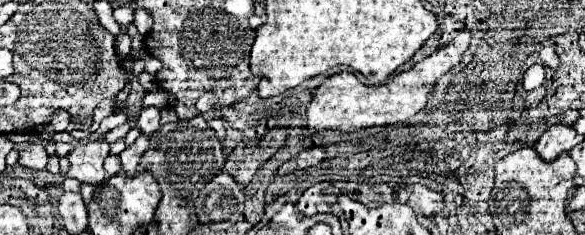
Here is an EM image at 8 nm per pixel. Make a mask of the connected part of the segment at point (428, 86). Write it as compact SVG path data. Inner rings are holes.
M462 30L456 40L432 56L420 60L416 66L412 66L406 72L396 74L386 84L380 86L364 86L358 82L358 78L352 72L338 72L330 78L326 78L312 94L312 102L306 108L310 130L340 130L340 132L356 132L358 128L370 128L370 126L390 126L404 122L412 118L416 112L420 112L426 106L428 94L434 86L434 82L446 74L456 62L460 62L462 52L466 52L470 44L470 32Z

